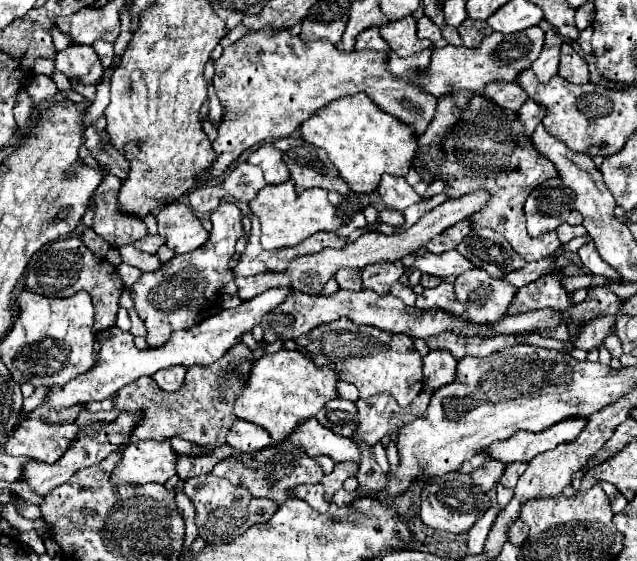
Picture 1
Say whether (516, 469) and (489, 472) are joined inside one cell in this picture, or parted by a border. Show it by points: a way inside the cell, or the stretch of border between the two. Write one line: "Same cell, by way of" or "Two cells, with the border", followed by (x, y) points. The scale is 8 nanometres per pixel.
Two cells, with the border (499, 482), (500, 477), (504, 472), (505, 464)

